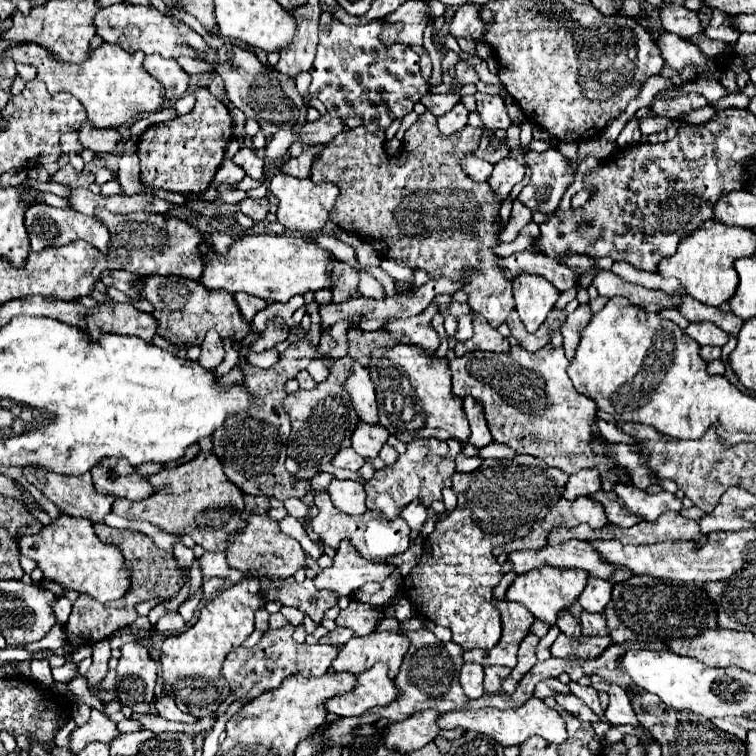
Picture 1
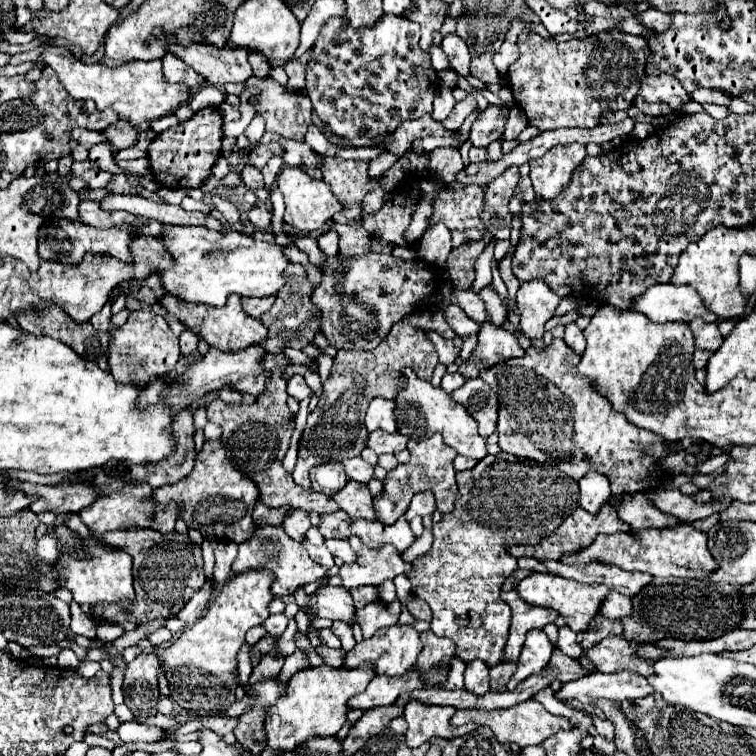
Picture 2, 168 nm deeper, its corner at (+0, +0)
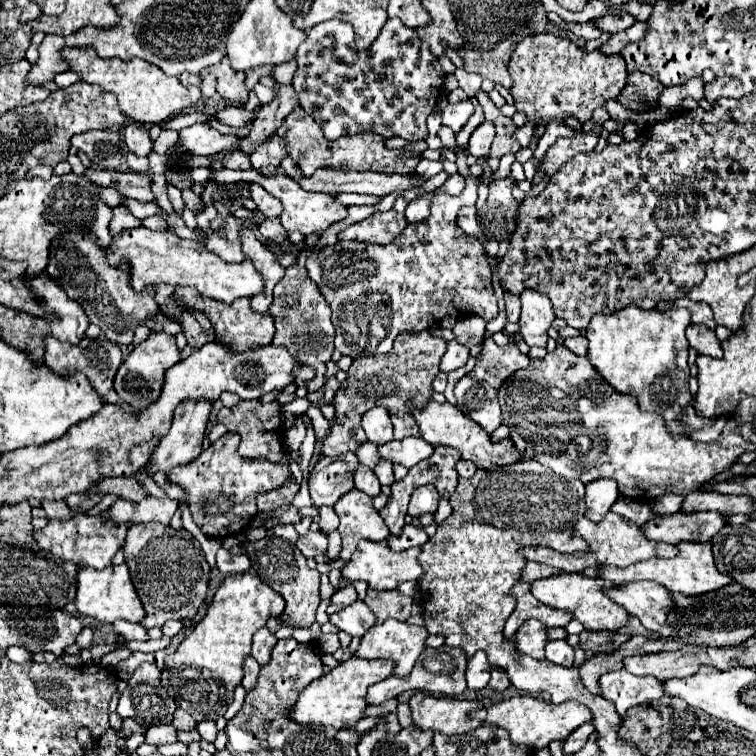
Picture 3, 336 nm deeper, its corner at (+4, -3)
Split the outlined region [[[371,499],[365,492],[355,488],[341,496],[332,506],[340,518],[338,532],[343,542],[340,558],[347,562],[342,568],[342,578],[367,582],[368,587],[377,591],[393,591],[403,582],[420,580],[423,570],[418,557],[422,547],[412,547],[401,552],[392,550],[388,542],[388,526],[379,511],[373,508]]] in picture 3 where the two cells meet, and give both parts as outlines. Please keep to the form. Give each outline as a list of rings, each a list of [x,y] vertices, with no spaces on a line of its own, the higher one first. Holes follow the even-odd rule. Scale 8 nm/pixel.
[[[357,488],[341,496],[332,506],[340,518],[338,532],[343,542],[340,558],[348,562],[360,540],[371,542],[388,541],[388,526],[373,508],[373,502],[365,492]]]
[[[360,540],[357,543],[352,558],[342,568],[342,578],[350,581],[367,582],[368,587],[377,591],[393,591],[403,582],[418,581],[423,575],[418,557],[422,547],[412,547],[408,550],[396,552],[391,549],[388,541],[371,542]]]

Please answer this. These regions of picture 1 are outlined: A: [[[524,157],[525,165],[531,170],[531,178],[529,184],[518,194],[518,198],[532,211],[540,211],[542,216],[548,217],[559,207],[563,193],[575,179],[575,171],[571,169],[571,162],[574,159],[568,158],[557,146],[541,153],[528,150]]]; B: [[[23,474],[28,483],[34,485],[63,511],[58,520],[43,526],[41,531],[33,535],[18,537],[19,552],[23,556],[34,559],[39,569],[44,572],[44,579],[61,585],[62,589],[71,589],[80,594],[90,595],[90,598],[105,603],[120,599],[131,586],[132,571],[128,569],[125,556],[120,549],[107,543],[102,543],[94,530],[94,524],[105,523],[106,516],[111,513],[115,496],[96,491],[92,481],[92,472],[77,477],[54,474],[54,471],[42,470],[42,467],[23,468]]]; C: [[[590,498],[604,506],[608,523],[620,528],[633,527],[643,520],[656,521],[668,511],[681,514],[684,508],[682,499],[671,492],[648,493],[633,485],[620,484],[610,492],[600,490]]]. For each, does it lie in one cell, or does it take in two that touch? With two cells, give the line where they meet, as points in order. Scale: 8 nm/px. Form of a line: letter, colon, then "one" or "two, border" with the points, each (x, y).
A: one
B: two, border (63, 514), (87, 518), (94, 523)
C: two, border (614, 491), (629, 511), (640, 514), (644, 519)

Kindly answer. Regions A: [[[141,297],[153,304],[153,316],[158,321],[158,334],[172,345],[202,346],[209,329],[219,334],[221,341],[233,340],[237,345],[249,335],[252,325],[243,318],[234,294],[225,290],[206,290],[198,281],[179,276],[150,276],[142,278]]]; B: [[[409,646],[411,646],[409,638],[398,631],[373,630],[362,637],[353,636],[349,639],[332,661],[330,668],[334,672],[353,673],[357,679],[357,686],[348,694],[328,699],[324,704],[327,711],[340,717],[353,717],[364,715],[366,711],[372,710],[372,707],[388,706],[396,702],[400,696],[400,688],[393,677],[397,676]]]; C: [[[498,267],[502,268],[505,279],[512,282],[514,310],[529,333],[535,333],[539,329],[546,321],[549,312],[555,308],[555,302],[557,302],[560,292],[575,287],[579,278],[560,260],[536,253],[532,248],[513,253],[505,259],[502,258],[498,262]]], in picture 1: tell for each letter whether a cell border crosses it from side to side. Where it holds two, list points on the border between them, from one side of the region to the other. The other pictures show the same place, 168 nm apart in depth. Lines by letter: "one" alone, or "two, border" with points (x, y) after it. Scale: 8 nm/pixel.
A: one
B: two, border (355, 675), (380, 661), (387, 667), (387, 672), (392, 677)
C: two, border (511, 281), (522, 272), (540, 274), (560, 291)

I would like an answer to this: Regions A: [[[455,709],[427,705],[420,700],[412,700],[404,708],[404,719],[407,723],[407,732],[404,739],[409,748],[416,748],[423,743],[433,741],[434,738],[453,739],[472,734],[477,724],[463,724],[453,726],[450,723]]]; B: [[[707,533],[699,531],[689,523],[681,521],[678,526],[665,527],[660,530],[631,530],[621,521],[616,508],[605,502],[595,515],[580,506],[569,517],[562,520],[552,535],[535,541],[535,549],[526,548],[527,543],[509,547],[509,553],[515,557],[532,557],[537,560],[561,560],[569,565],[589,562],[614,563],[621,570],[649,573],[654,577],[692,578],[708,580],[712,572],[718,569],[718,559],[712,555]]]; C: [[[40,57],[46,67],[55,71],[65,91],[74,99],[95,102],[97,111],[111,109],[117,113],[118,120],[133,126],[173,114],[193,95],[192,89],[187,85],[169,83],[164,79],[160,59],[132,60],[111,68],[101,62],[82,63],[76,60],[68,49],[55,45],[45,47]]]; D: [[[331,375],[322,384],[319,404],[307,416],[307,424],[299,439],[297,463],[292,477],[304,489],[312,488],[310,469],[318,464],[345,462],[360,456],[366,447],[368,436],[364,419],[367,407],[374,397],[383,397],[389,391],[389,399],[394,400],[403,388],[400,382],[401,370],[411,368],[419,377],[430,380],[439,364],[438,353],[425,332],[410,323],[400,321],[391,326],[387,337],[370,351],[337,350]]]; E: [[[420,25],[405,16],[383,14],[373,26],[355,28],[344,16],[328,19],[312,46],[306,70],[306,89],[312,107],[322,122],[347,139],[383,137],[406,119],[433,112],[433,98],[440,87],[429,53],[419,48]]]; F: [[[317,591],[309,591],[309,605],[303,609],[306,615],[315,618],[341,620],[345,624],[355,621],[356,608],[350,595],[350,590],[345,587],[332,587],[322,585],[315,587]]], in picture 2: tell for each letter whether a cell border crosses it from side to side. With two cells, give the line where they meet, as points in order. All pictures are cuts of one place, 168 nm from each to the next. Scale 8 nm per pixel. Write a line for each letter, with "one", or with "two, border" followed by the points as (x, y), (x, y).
A: one
B: two, border (632, 530), (598, 533), (586, 546), (582, 546), (570, 553), (564, 553), (560, 559)
C: one
D: one
E: one
F: one

